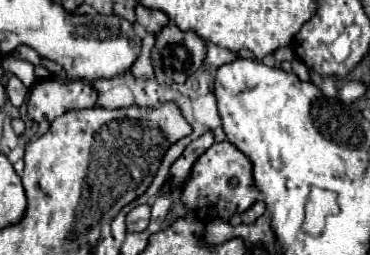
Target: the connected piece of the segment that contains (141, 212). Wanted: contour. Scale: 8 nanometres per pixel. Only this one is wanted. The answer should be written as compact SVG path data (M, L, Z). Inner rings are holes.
M136 205L126 215L126 227L128 231L144 231L150 221L150 205Z

